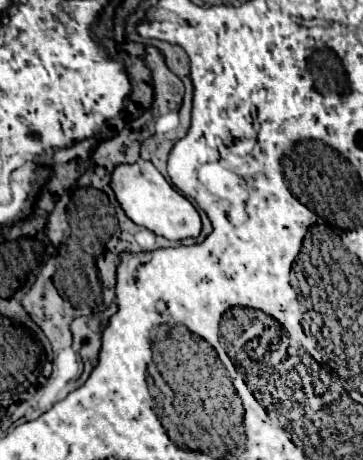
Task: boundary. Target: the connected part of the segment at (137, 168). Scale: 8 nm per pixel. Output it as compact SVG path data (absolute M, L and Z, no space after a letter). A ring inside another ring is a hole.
M138 159L136 163L122 163L112 171L110 187L116 193L116 199L122 207L122 211L132 219L136 225L150 229L156 235L162 235L166 239L186 239L186 237L198 237L200 233L200 215L194 209L194 205L180 195L164 177L162 173L148 161Z

